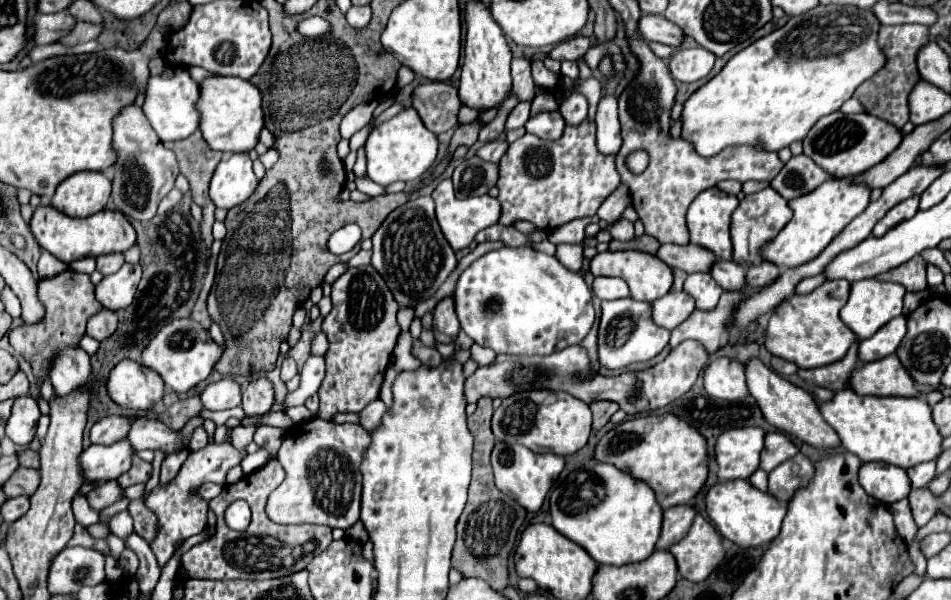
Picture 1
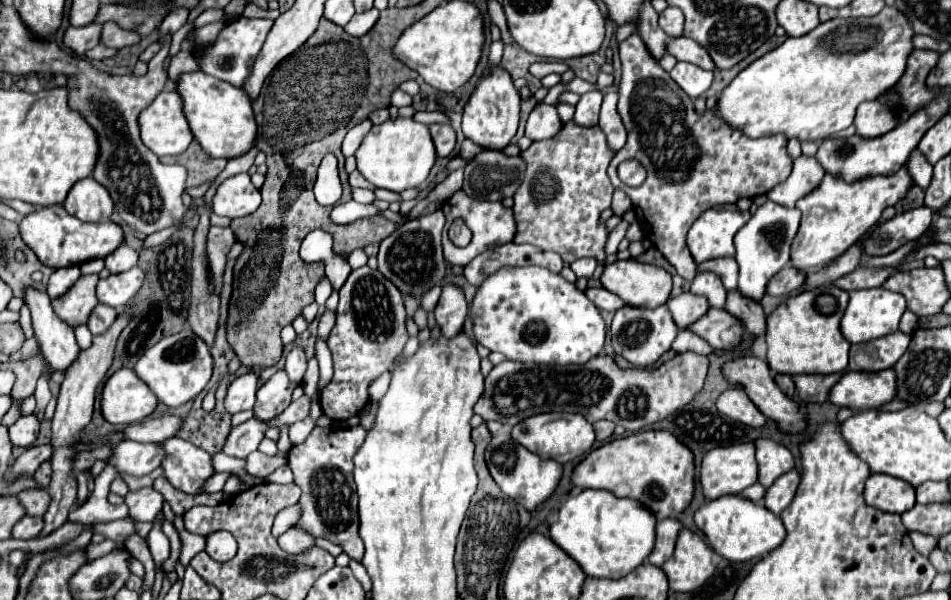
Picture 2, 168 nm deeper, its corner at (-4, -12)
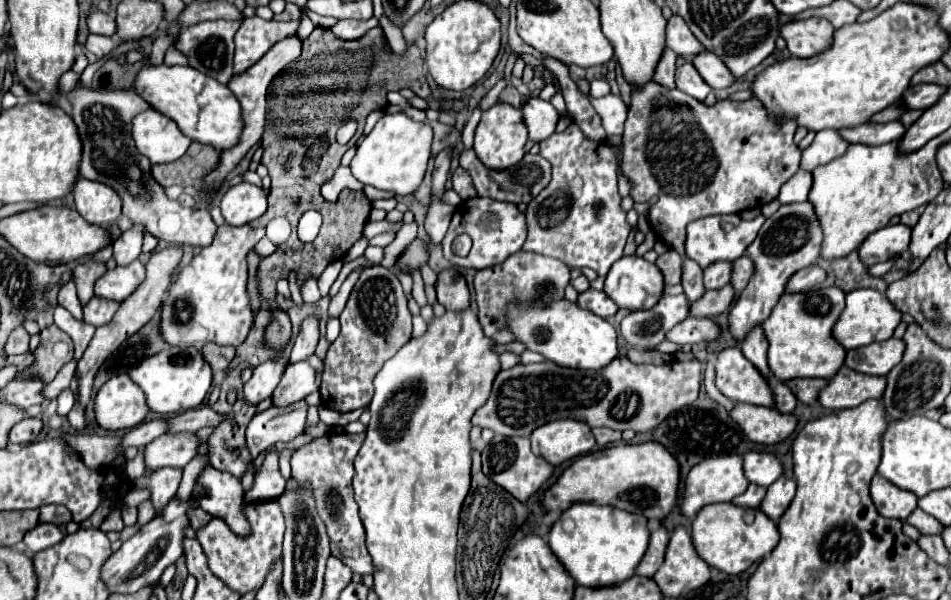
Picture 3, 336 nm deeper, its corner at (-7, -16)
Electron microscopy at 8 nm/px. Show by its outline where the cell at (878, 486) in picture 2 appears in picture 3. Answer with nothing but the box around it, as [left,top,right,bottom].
[870,474,918,520]

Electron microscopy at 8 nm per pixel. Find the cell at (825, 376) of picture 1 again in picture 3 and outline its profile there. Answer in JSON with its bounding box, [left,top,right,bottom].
[786,378,826,404]

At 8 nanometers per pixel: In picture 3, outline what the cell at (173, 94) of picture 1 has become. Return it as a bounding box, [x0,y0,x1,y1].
[132,108,192,164]

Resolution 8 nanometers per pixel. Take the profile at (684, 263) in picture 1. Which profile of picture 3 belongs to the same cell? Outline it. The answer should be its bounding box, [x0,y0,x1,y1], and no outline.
[730,254,754,294]

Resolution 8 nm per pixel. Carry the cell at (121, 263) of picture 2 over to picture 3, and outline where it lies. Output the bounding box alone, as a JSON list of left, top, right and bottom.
[114,224,146,266]

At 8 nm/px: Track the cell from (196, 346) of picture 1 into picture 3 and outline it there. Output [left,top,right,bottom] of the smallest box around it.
[130,348,212,416]

